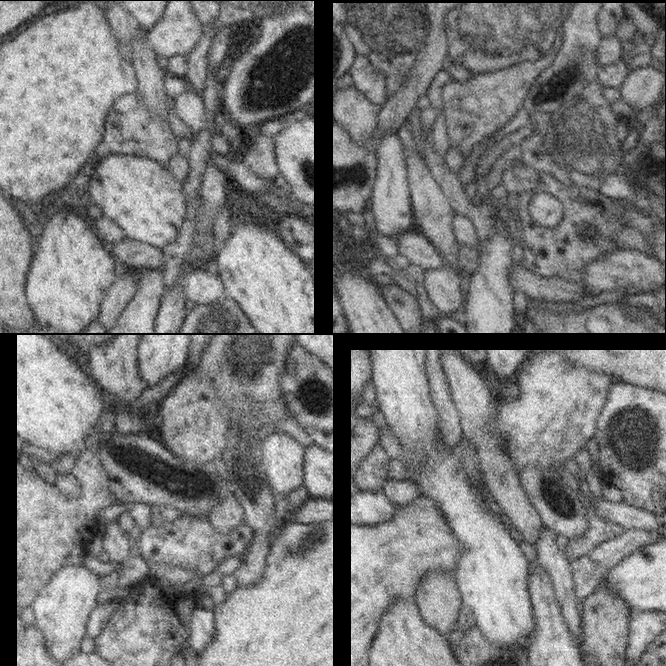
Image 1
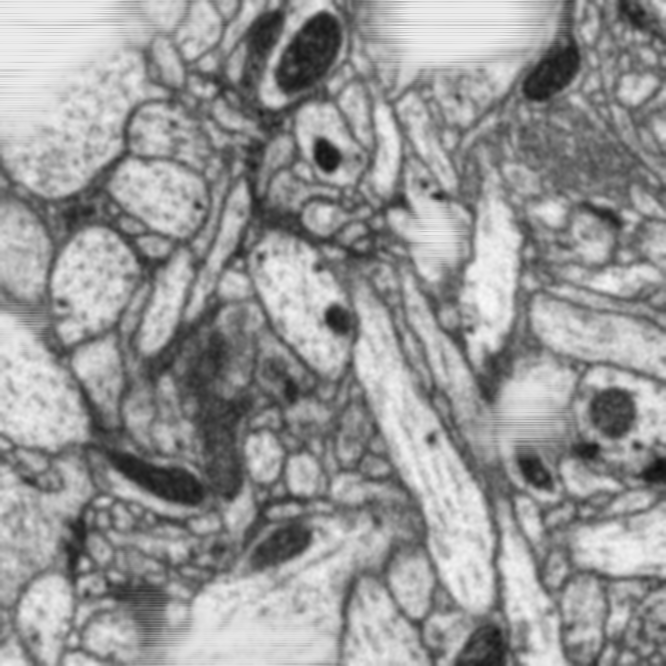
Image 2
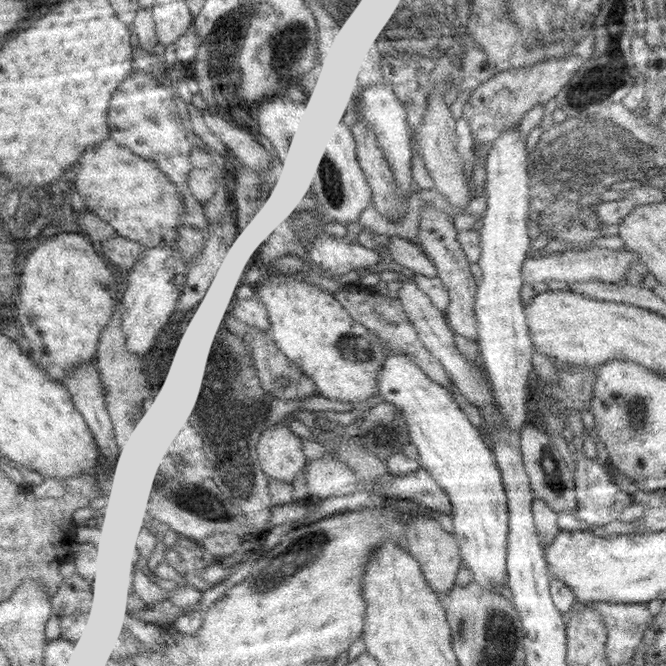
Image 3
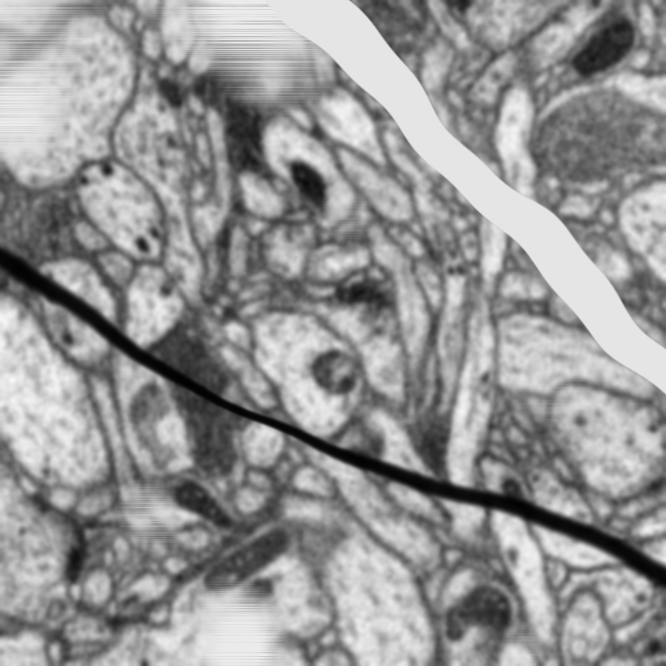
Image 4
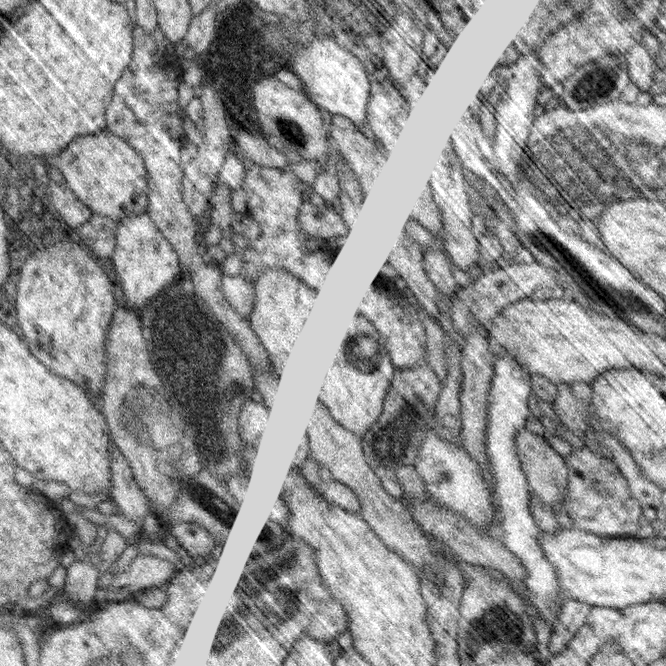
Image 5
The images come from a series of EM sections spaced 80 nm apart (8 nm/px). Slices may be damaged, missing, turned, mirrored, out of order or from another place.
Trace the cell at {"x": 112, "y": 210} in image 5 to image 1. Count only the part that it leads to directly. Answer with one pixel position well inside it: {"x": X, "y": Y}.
{"x": 143, "y": 196}

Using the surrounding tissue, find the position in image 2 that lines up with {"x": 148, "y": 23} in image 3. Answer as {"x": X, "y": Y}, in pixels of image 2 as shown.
{"x": 170, "y": 41}

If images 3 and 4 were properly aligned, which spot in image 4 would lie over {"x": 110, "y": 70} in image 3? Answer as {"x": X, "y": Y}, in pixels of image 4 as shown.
{"x": 115, "y": 97}

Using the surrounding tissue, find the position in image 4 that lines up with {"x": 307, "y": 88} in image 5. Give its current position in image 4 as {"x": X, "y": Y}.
{"x": 311, "y": 121}

